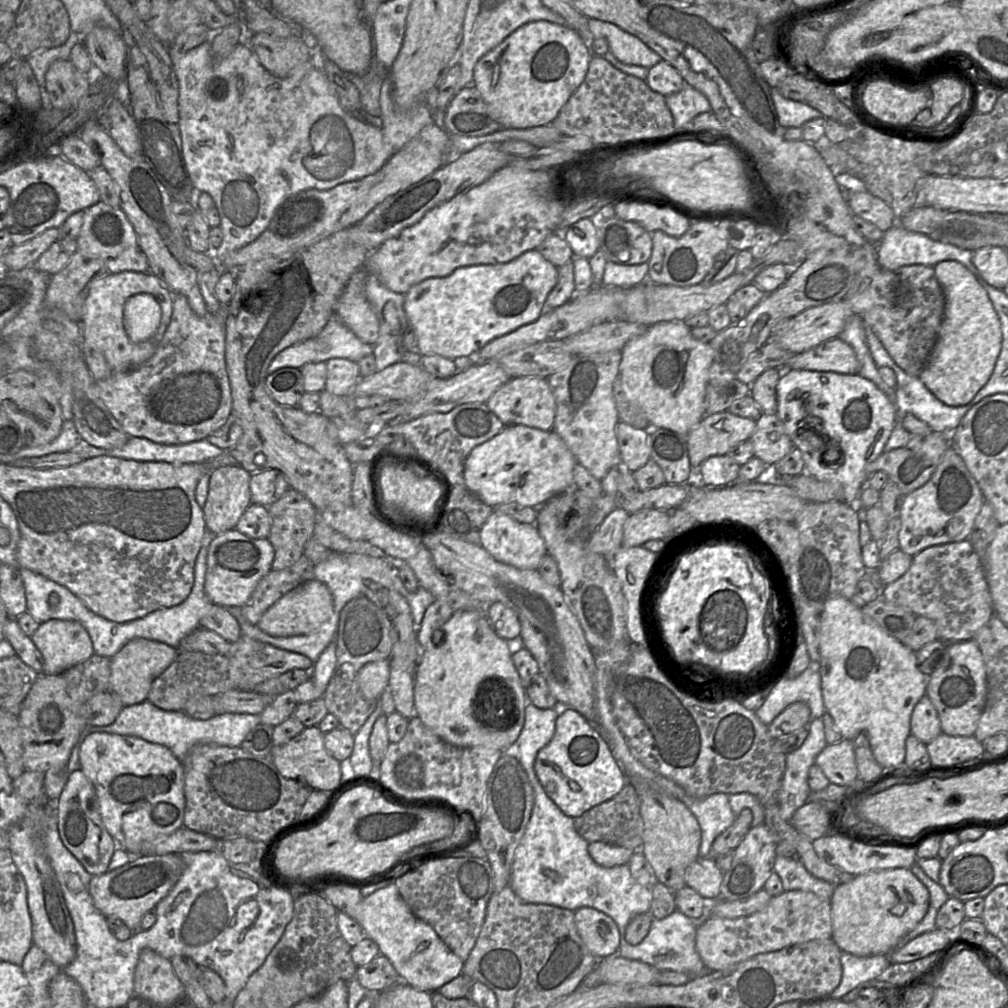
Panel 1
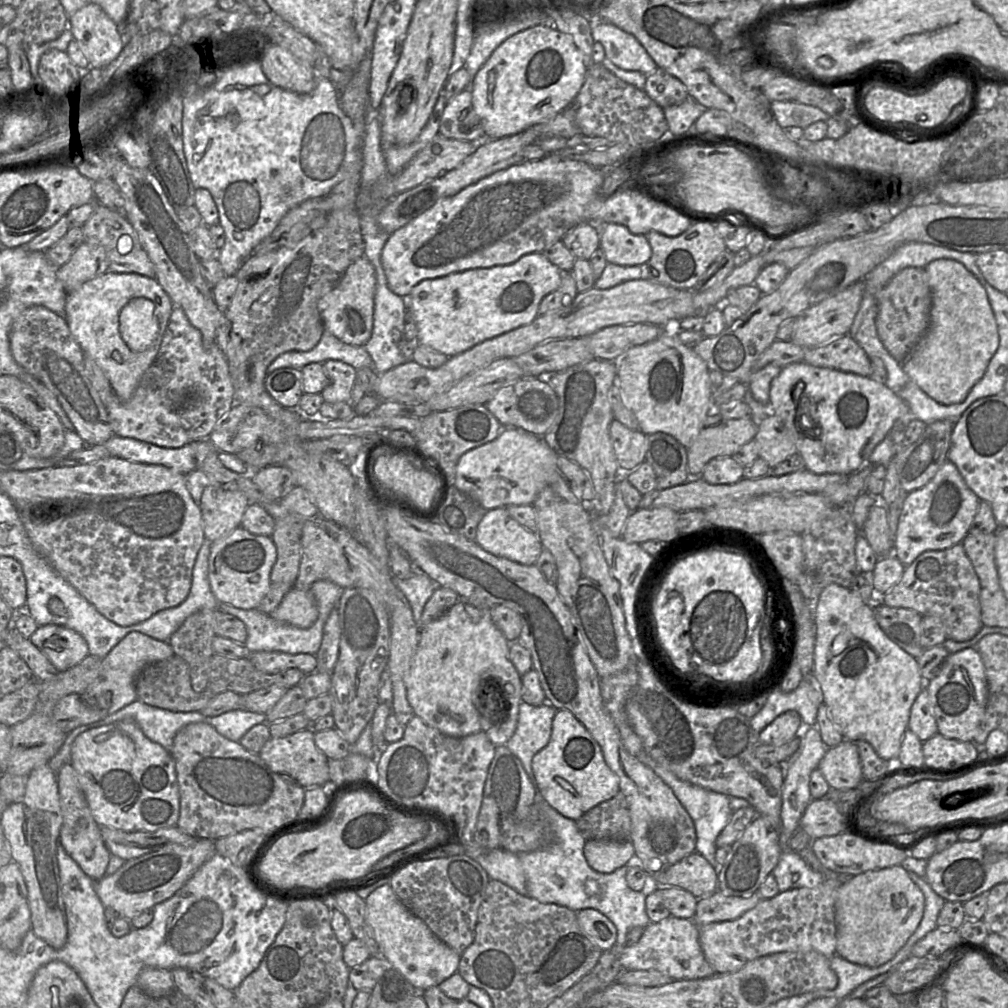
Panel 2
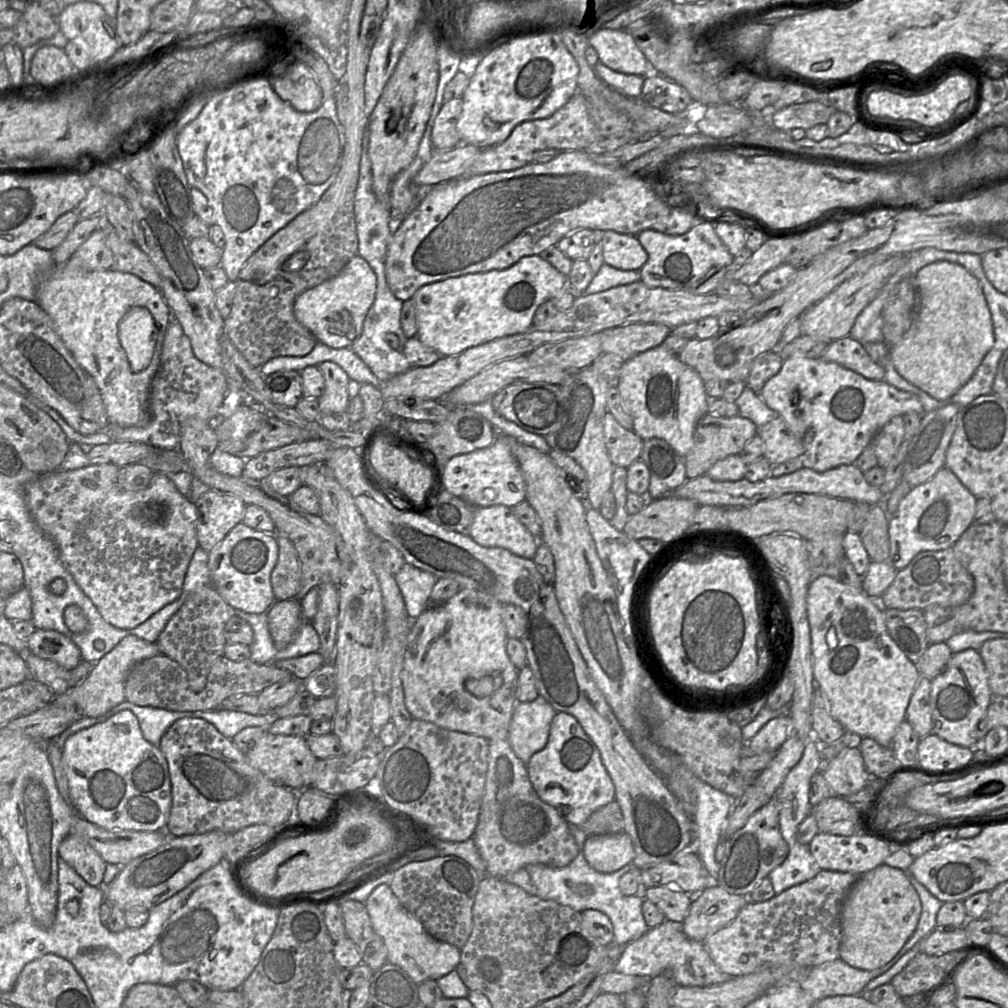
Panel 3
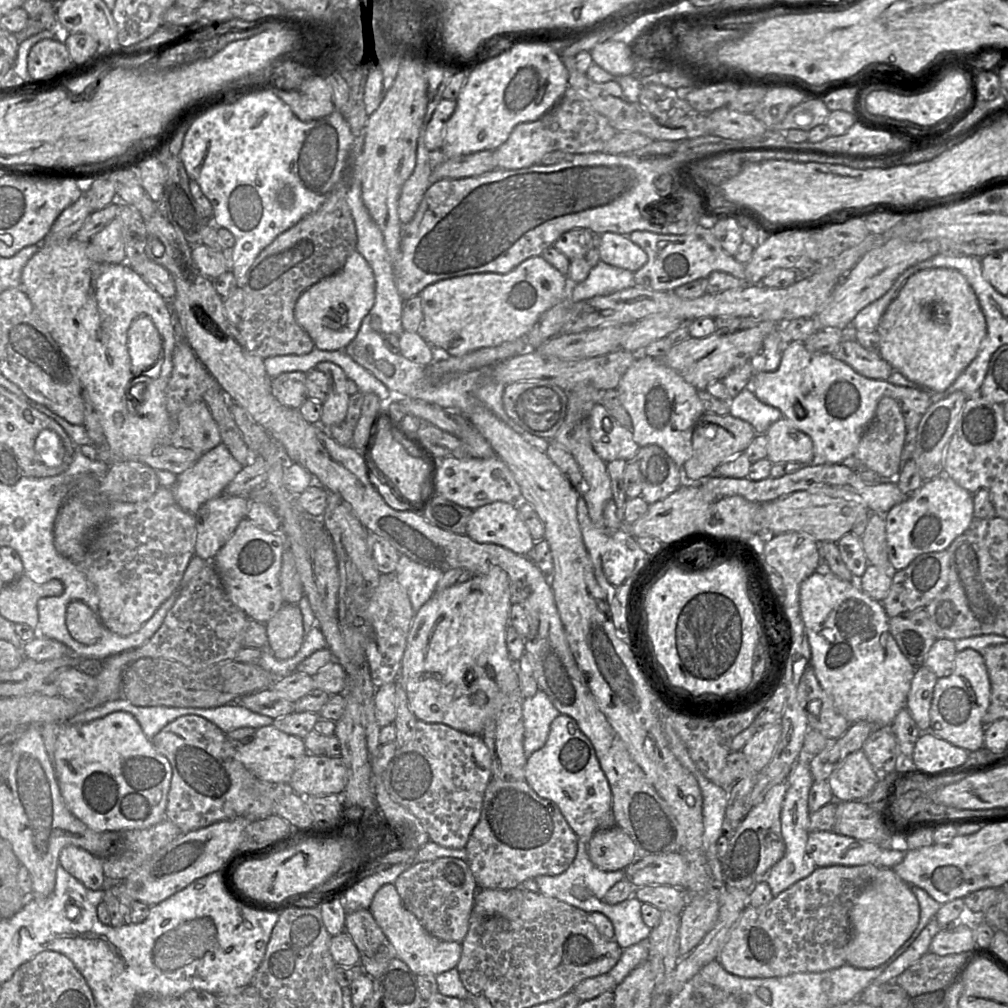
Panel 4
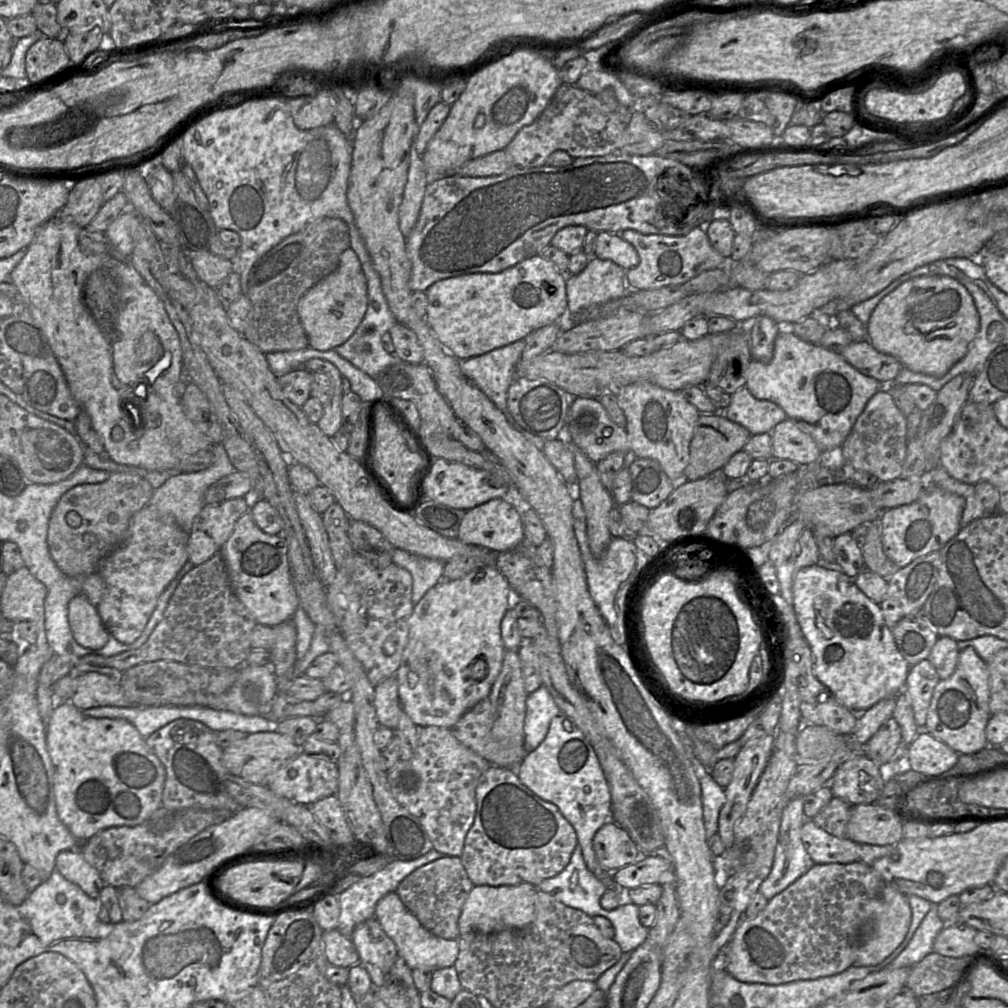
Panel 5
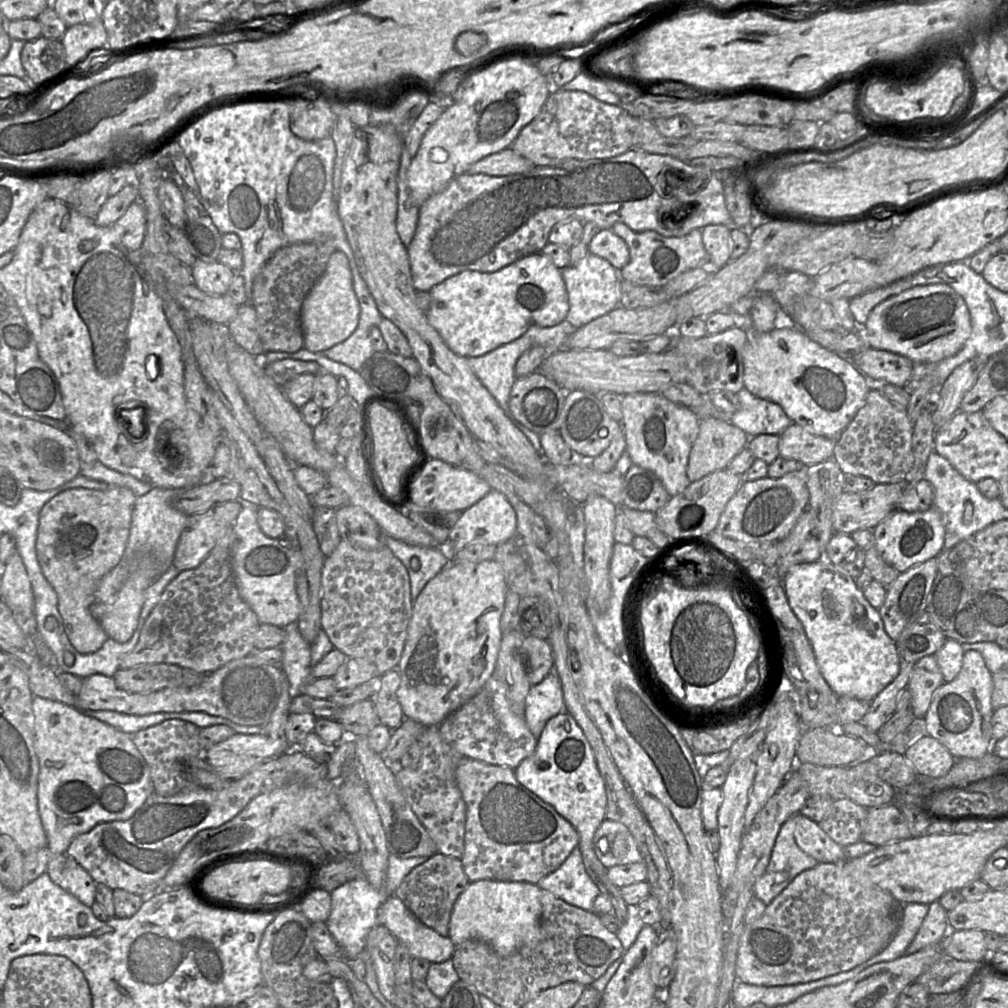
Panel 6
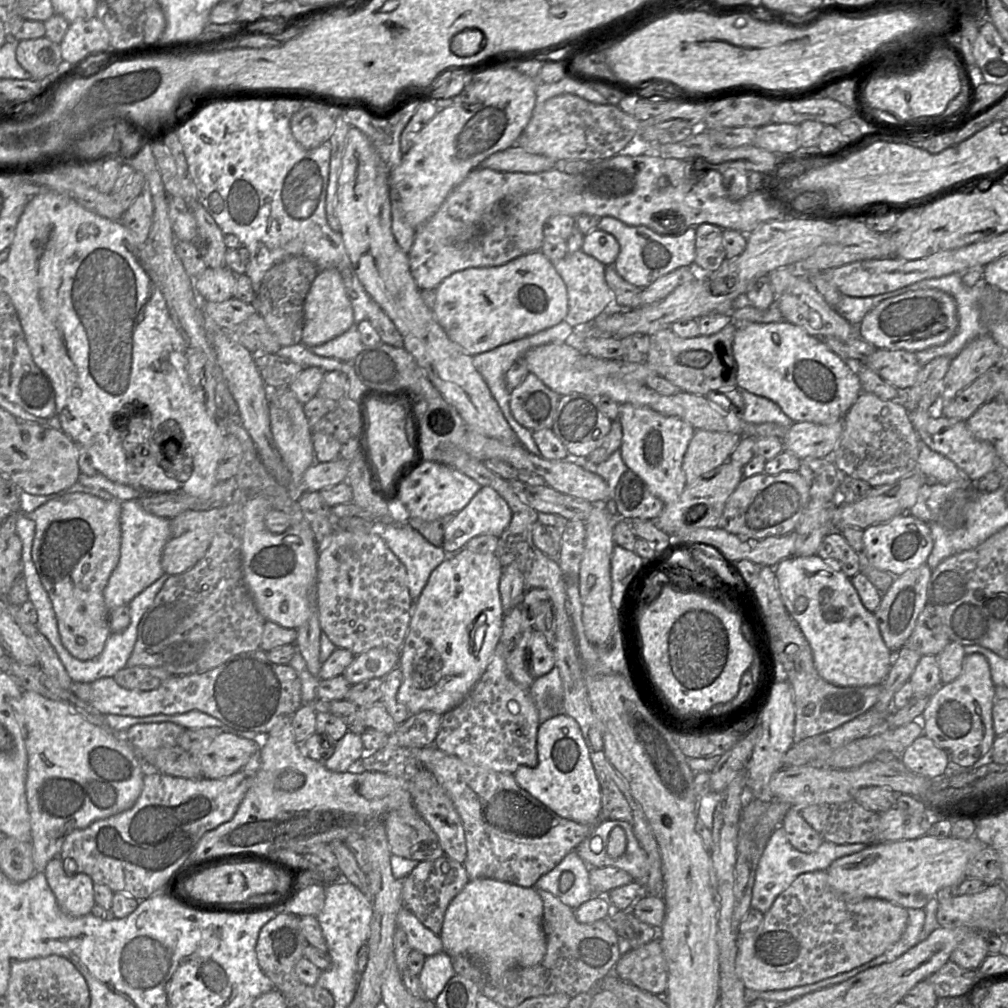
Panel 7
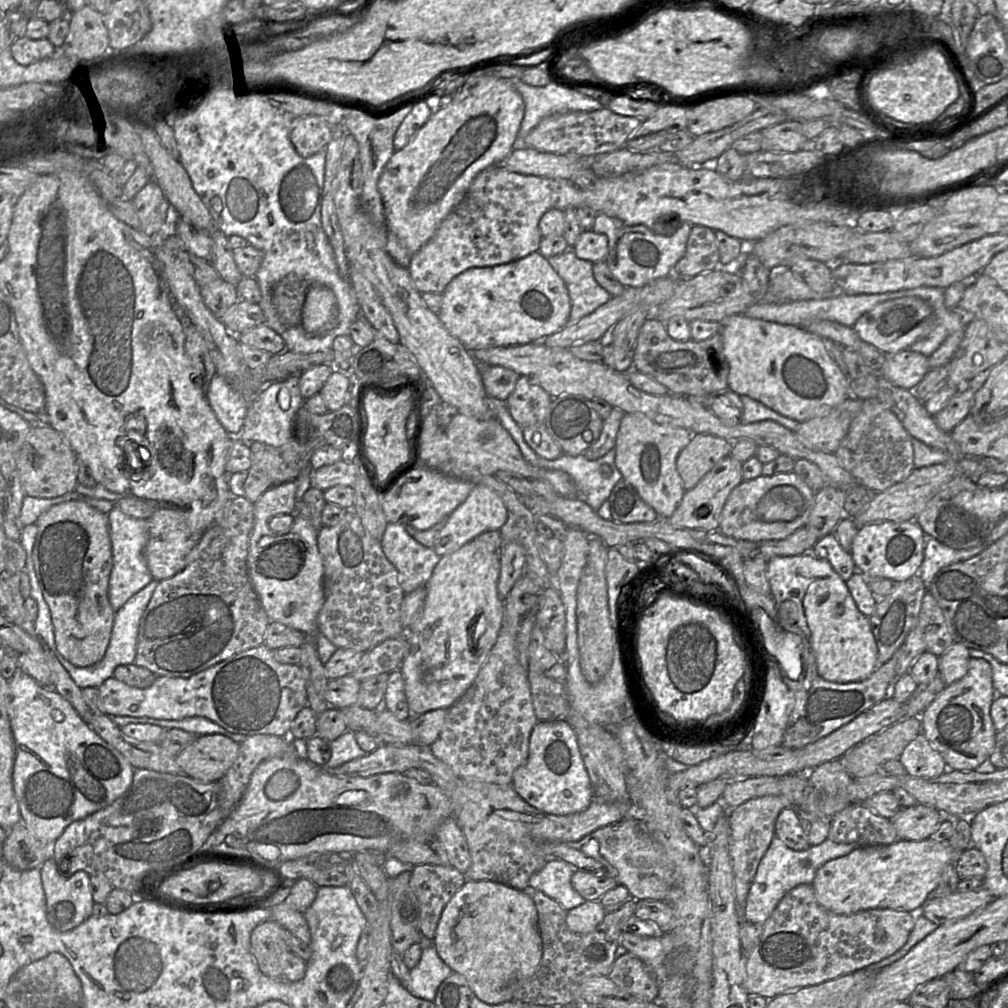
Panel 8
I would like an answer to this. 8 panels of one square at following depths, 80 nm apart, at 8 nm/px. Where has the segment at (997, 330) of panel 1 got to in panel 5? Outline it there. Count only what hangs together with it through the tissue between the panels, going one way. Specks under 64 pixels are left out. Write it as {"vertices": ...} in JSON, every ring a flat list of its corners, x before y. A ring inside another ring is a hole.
{"vertices":[[920,276,881,299,866,326,866,340,913,372,942,377,966,355,979,328,979,313,965,286,948,276]]}

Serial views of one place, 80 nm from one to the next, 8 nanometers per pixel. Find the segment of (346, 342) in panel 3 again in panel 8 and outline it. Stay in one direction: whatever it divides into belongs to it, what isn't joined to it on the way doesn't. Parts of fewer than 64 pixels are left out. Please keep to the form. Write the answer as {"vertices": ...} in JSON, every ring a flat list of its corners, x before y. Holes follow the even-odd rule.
{"vertices":[[311,284,302,310,304,330,324,335,339,323,339,307,334,292,322,284]]}

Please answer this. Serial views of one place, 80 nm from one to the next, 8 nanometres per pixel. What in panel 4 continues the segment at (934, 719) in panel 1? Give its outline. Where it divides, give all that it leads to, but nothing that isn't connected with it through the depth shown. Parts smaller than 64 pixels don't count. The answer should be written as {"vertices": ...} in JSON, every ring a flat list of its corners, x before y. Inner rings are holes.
{"vertices":[[926,666,916,668,906,699,906,708,921,732,930,727,930,706,938,678]]}

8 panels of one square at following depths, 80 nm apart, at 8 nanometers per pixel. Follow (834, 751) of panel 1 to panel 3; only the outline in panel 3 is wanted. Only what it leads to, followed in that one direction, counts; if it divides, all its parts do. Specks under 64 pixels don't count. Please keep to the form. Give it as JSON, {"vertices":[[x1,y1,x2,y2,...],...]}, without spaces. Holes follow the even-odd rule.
{"vertices":[[849,747,843,750,827,764,824,764,821,773,832,793,839,797,857,793,872,778,866,770,858,747]]}

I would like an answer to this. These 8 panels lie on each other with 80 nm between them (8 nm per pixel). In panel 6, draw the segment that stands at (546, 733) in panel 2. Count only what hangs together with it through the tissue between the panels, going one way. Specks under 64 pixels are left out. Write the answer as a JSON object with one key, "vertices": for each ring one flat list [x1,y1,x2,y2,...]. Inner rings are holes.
{"vertices":[[553,668,544,680,530,688,525,699,524,720,537,740,547,721,561,712,566,712,562,688]]}

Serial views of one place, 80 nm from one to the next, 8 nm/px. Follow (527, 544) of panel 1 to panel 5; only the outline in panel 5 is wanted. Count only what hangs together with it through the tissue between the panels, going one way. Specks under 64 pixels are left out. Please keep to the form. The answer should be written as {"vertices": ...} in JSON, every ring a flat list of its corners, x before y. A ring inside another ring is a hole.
{"vertices":[[495,498,466,511,459,526,457,538,467,545,476,545,494,552,505,552,524,540,521,509,512,498]]}

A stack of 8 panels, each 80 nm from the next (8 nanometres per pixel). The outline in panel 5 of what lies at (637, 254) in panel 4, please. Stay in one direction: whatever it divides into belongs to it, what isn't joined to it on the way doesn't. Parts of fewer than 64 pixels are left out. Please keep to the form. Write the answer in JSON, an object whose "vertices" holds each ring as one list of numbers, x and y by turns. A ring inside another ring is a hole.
{"vertices":[[598,232,595,243,595,257,611,260,625,271,639,264,636,249,620,234,610,232]]}

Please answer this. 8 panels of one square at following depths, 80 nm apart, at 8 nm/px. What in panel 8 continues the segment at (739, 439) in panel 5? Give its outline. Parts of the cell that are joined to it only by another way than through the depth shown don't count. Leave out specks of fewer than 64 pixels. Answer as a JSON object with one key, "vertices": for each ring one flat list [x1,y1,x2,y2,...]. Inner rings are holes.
{"vertices":[[691,434,690,442,681,450,676,459,676,469,684,490,692,489,718,461,730,455,733,442,710,434]]}

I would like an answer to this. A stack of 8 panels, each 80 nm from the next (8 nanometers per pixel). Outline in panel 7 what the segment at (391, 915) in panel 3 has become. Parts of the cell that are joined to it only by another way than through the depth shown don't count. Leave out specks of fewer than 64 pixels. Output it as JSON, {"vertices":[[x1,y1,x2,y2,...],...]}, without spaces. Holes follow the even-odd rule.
{"vertices":[[404,905,396,917,397,927,406,933,412,950,417,950,426,957,443,951,443,943,440,936,426,928]]}

